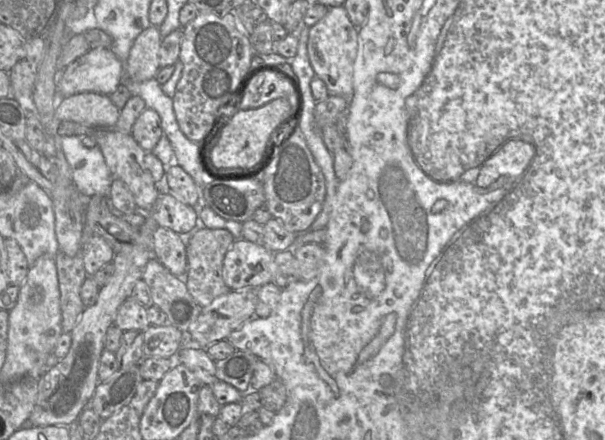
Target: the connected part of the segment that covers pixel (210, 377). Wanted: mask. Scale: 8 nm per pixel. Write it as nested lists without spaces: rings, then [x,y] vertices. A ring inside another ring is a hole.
[[[180,348],[175,357],[170,357],[168,359],[173,359],[173,367],[182,363],[190,371],[192,371],[195,376],[202,382],[203,385],[212,385],[219,381],[216,376],[216,365],[215,361],[207,354],[205,348]]]

